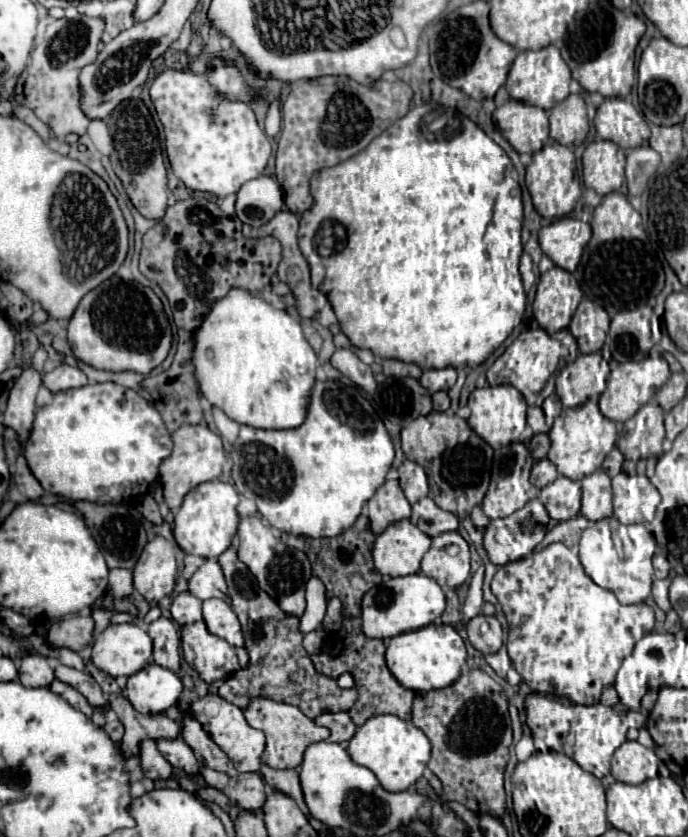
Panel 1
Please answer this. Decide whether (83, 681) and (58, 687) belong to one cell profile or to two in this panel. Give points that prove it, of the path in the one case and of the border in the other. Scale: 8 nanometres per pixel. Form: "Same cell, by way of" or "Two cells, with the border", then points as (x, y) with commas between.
Two cells, with the border (66, 684), (76, 688), (80, 694), (83, 694), (88, 699), (88, 702), (93, 707)

